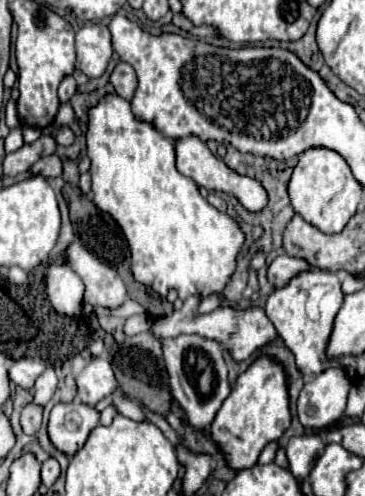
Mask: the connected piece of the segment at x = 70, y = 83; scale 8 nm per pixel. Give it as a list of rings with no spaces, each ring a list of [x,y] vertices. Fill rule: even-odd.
[[[65,75],[63,81],[61,81],[61,85],[59,85],[59,99],[61,99],[61,103],[69,101],[71,95],[75,93],[75,89],[77,89],[75,77],[73,77],[73,75]]]

